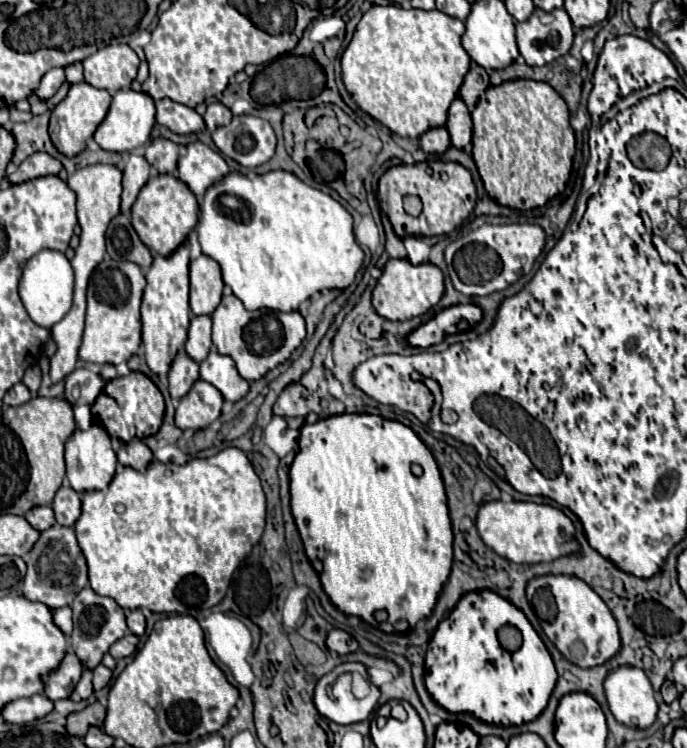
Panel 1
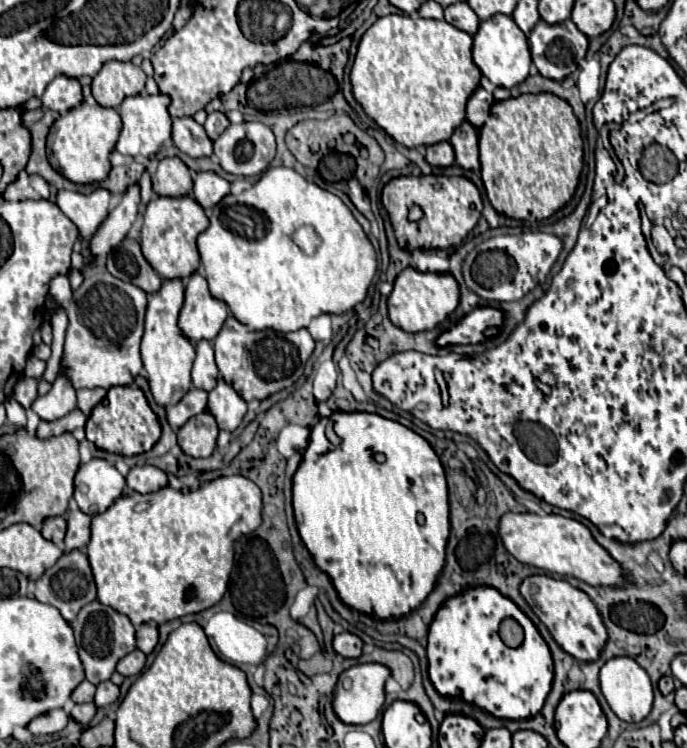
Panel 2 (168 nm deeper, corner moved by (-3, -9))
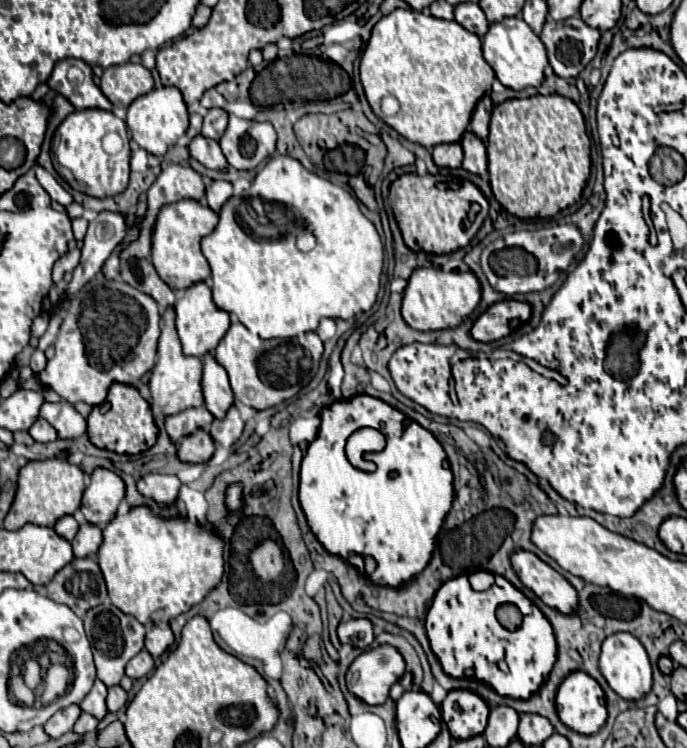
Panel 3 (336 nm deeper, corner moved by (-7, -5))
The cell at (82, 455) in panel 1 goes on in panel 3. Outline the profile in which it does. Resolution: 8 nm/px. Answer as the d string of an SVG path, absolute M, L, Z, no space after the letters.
M95 469L83 493L81 513L93 525L107 525L125 497L125 483L109 469Z

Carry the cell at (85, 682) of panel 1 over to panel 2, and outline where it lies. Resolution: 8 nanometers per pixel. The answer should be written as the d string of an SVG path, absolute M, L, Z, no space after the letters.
M73 703L69 715L71 715L75 721L79 721L81 725L87 725L87 723L93 719L95 711L97 711L95 703L81 703L81 705L79 705L79 703Z

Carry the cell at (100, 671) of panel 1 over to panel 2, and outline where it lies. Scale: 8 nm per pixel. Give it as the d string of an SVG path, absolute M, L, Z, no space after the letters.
M103 681L103 683L99 683L99 685L97 685L95 705L97 705L97 707L111 705L117 697L119 697L119 687L117 687L117 685L113 685L111 681Z

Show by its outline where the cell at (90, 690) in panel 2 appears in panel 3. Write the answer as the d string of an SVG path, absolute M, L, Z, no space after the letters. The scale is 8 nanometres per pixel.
M97 679L93 689L89 691L89 695L83 699L81 709L87 711L89 715L93 715L95 719L103 719L107 715L107 705L105 705L105 697L107 697L107 687Z

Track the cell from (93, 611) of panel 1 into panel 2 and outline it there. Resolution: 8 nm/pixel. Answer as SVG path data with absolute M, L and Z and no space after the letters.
M91 601L87 607L79 611L73 623L73 631L75 631L75 641L79 647L79 659L85 669L85 679L91 681L93 685L107 681L113 675L117 661L135 649L135 629L129 617L117 613L115 609L99 601Z

